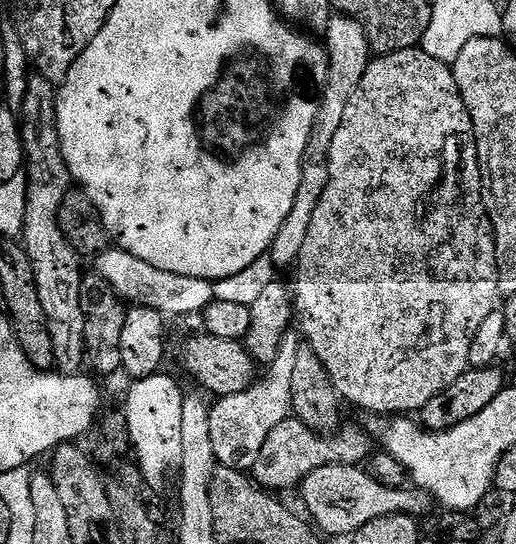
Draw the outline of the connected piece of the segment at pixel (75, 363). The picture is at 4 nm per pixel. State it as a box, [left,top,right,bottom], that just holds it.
[19,73,87,375]

